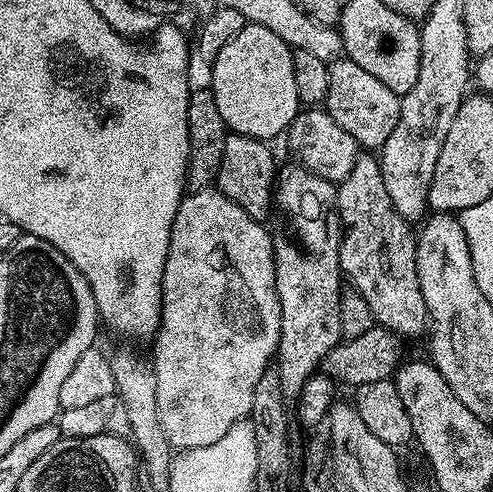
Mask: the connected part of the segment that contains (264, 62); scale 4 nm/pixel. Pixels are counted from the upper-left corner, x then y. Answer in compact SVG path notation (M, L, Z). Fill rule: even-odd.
M245 22L242 33L218 53L210 65L210 89L229 132L265 141L272 141L275 135L283 136L287 132L294 117L302 110L298 85L294 85L292 53L293 48L288 47L274 29L250 22Z

